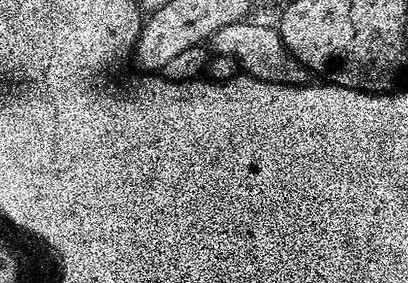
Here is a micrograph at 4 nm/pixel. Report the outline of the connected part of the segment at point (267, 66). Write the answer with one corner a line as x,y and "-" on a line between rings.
246,19
239,23
227,23
227,27
219,27
215,35
211,35
207,45
216,56
230,57
237,61
238,70
246,77
254,77
267,83
283,83
284,85
307,85
311,81
310,70
303,68
300,63
287,51
287,47
281,39
281,33
272,24
260,25
254,19

